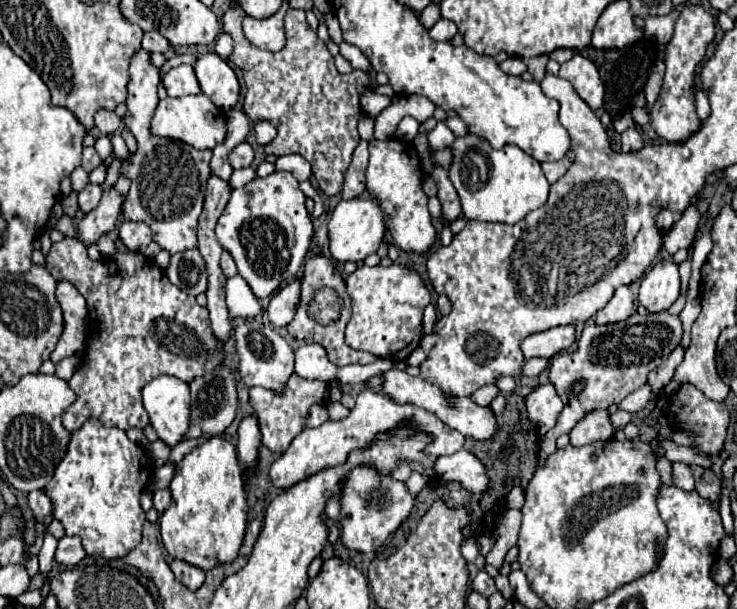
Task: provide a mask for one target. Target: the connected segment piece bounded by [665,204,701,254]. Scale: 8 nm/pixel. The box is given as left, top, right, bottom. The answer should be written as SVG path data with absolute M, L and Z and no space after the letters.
M695 204L687 206L685 212L681 214L681 218L665 234L665 248L671 254L675 254L679 248L689 248L693 244L693 236L699 226L699 220L701 220L701 214L695 208Z

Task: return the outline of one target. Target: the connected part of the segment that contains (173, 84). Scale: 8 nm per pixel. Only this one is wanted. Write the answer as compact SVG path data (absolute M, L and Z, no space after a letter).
M181 64L177 68L171 68L165 74L163 84L165 84L169 96L185 96L185 94L199 94L201 92L195 70L189 64Z

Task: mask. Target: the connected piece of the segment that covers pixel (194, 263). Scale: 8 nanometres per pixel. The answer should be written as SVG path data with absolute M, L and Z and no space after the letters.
M193 248L187 252L173 254L169 268L167 268L167 278L191 296L205 292L207 290L207 272L205 272L203 258L199 256L199 250Z

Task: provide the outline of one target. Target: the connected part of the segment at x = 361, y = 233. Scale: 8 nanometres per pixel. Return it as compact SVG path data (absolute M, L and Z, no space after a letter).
M341 200L329 220L329 252L337 262L361 262L369 254L377 252L381 240L385 236L385 216L375 200Z

